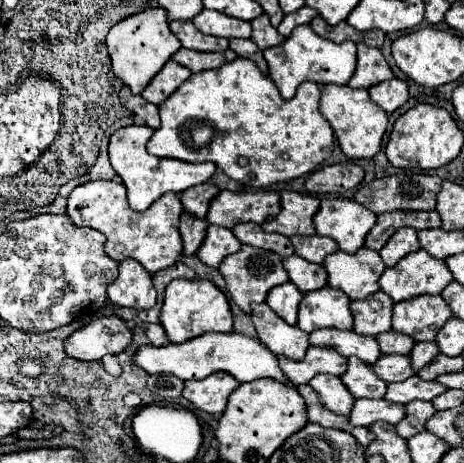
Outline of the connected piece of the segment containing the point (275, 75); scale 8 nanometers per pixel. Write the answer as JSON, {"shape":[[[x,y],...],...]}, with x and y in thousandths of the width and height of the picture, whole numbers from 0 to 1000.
{"shape":[[[666,54],[636,58],[631,71],[597,102],[575,106],[571,132],[580,140],[580,166],[597,184],[601,201],[610,214],[627,214],[640,197],[640,188],[657,175],[675,175],[688,184],[748,184],[756,162],[765,158],[765,93],[761,89],[739,89],[739,93],[718,93],[709,84],[692,84]]]}

